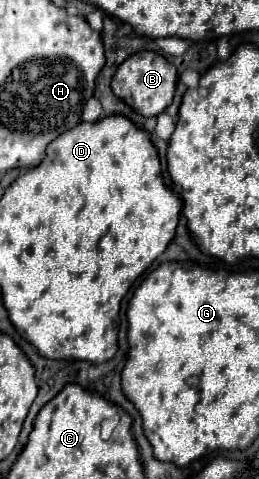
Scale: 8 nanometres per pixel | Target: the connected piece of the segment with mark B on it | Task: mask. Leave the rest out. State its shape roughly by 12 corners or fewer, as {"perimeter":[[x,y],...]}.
{"perimeter":[[140,51],[112,77],[112,93],[144,117],[172,103],[178,73]]}

